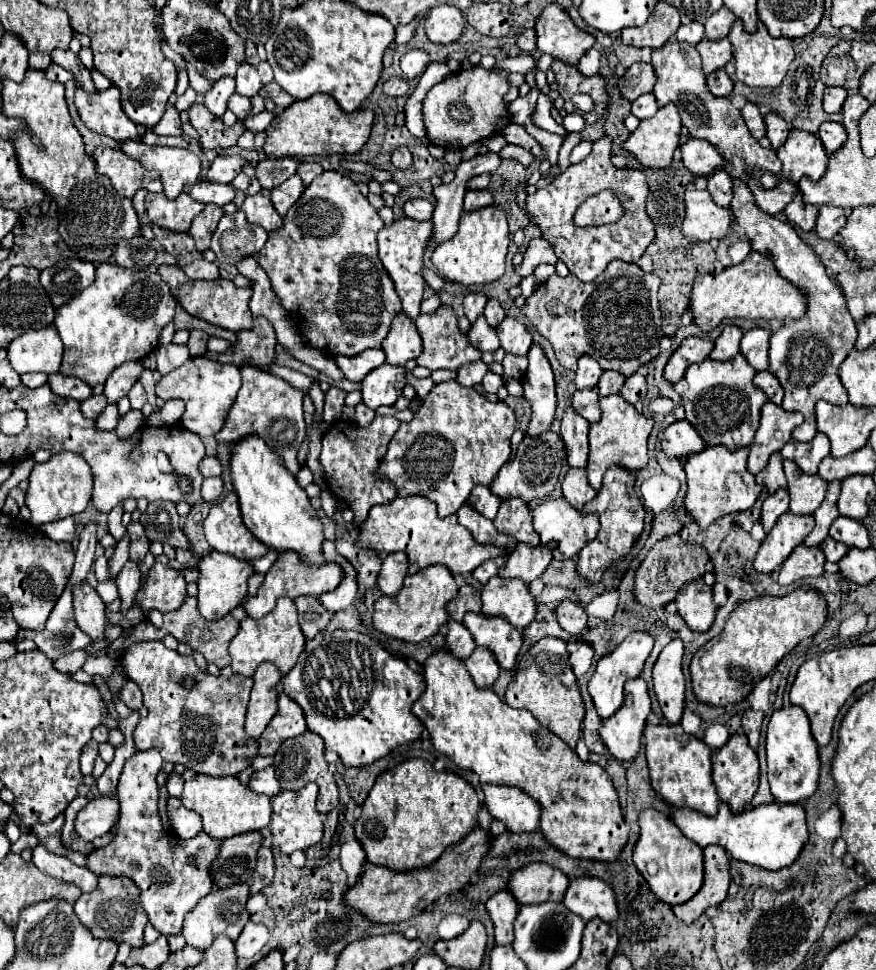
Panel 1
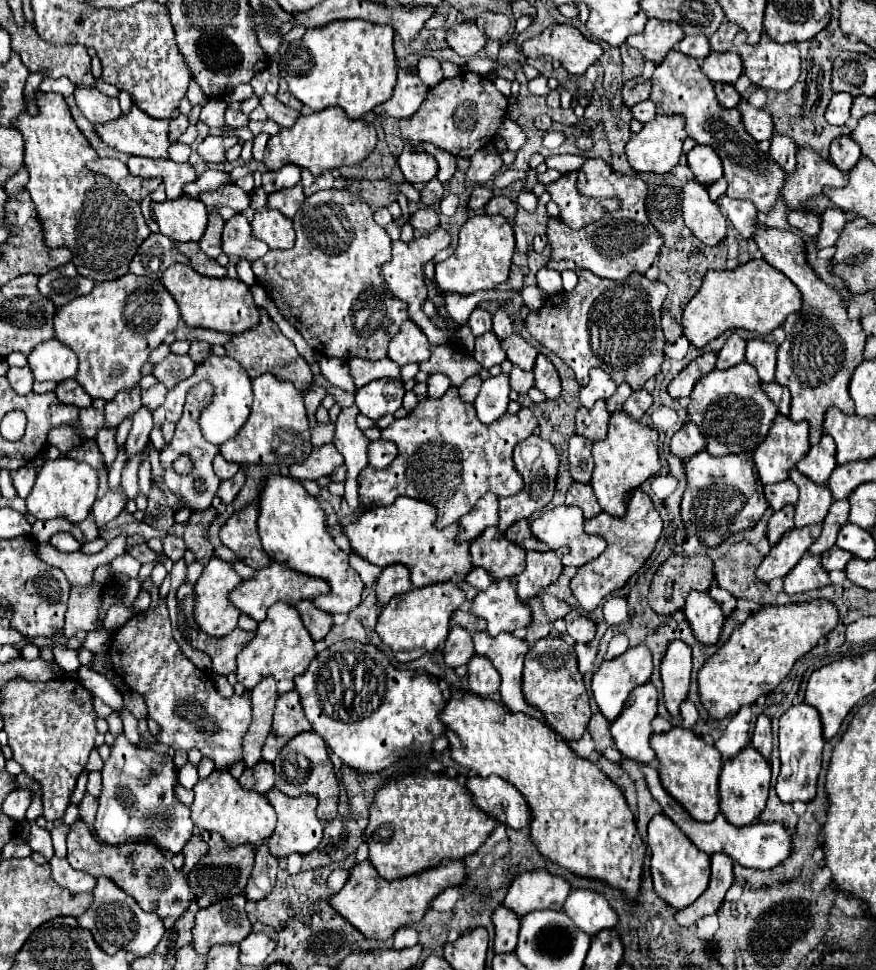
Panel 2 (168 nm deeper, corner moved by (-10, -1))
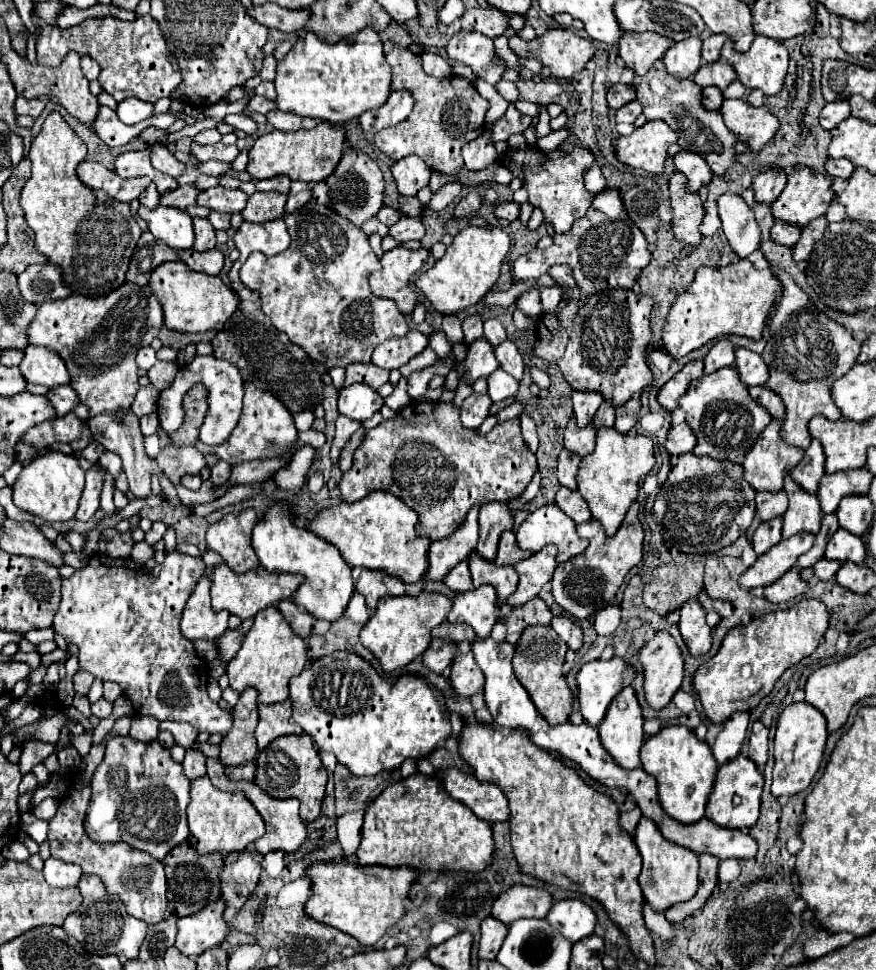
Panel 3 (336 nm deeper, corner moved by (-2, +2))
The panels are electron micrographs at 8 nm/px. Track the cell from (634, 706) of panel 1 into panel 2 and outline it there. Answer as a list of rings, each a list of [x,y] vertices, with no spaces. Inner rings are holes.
[[[646,682],[638,686],[622,710],[622,714],[612,722],[610,732],[616,748],[630,760],[652,762],[654,750],[650,748],[652,720],[656,716],[656,688]]]

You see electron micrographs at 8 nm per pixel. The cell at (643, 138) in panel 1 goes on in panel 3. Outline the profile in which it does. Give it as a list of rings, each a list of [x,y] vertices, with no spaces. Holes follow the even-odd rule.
[[[648,121],[634,129],[632,135],[618,137],[616,155],[620,163],[662,175],[668,147],[676,141],[678,135],[664,121]]]

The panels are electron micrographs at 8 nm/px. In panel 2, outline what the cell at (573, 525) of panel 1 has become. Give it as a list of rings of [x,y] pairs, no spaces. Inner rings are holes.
[[[556,506],[548,512],[542,512],[542,516],[534,518],[532,524],[530,524],[530,530],[532,534],[548,544],[550,550],[558,550],[560,546],[568,546],[570,552],[564,556],[564,566],[582,566],[590,560],[594,560],[598,554],[602,554],[602,550],[606,548],[606,540],[604,538],[598,538],[598,536],[590,536],[584,532],[584,516],[582,516],[582,510],[578,508],[570,508],[570,506]]]

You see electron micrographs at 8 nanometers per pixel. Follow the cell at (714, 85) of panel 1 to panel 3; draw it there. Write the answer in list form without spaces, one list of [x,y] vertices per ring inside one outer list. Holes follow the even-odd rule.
[[[706,87],[702,89],[702,105],[706,109],[718,109],[722,105],[724,97],[722,97],[722,91],[718,91],[716,87]]]

